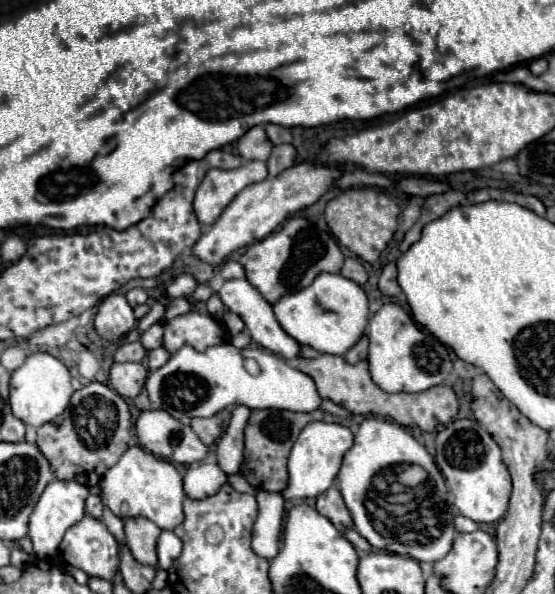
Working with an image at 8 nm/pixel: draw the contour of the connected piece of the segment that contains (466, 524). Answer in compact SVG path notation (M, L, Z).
M456 516L454 524L456 524L458 532L476 532L478 530L478 524L466 516Z

